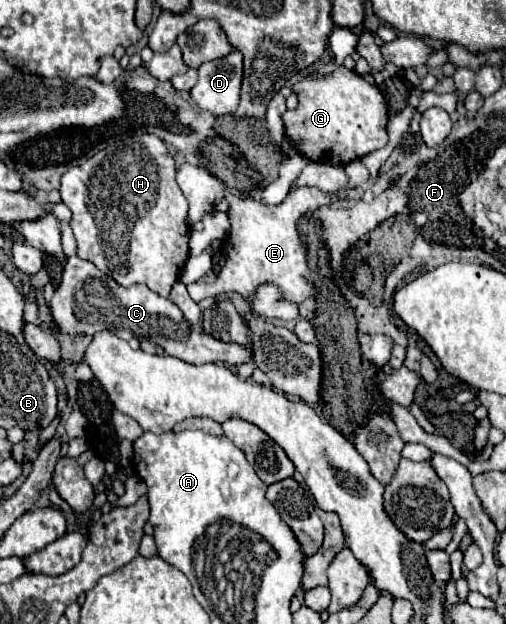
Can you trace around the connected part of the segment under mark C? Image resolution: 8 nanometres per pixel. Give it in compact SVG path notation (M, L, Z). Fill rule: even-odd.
M76 255L68 257L64 263L62 281L54 291L50 307L54 321L60 327L60 333L56 337L60 341L64 361L80 363L80 357L84 355L84 345L88 345L88 337L100 331L112 331L118 337L124 337L126 341L132 337L136 339L148 337L152 343L160 345L168 355L178 357L192 365L204 365L204 363L242 365L252 357L250 345L242 347L242 345L224 343L198 331L194 325L190 325L184 319L182 311L170 299L160 297L158 293L150 291L146 285L122 287L110 275L102 273L94 263L84 261Z

